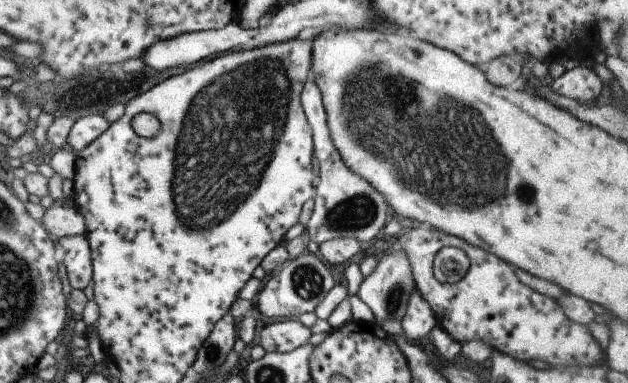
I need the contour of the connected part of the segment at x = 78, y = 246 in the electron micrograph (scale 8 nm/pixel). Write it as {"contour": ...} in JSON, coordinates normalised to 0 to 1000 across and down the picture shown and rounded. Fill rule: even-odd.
{"contour":[[[137,611],[110,614],[89,629],[102,645],[102,661],[92,671],[92,681],[105,697],[111,749],[134,755],[145,742],[146,728],[145,666]]]}

